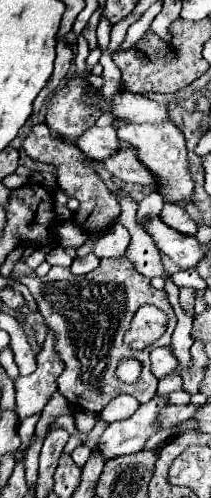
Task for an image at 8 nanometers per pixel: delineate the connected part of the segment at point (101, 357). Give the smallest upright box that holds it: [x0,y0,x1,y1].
[18,257,176,415]

